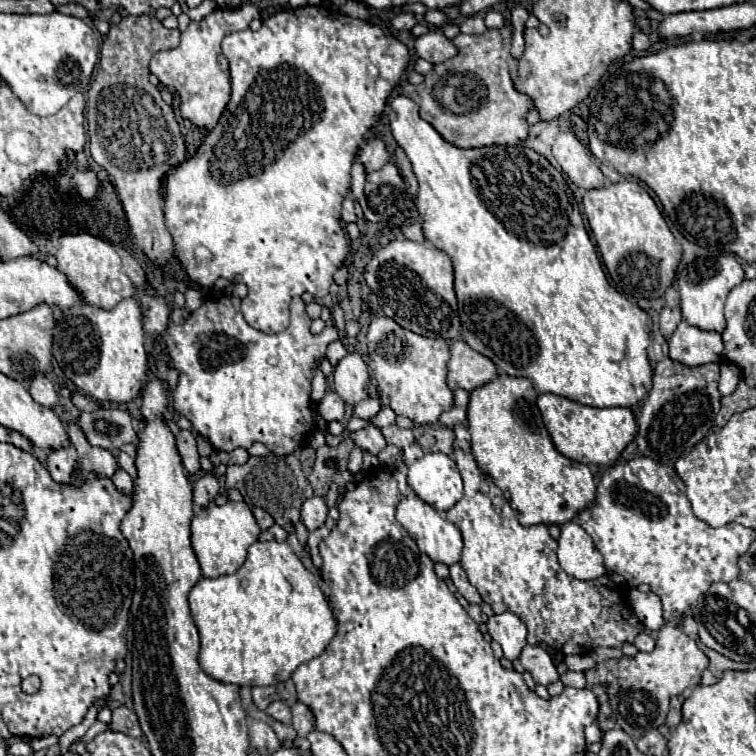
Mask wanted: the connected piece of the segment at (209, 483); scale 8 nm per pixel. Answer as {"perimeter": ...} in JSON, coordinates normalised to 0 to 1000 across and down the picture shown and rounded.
{"perimeter":[[[270,627],[259,640],[257,640],[257,667],[262,669],[275,669],[286,656],[288,656],[288,635],[283,627]]]}

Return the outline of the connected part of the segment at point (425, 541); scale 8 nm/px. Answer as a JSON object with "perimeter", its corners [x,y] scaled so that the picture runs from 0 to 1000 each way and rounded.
{"perimeter":[[[534,656],[526,669],[524,669],[524,688],[532,693],[532,698],[540,701],[542,712],[553,720],[558,730],[569,735],[571,743],[587,743],[587,746],[601,746],[608,741],[611,730],[611,709],[608,701],[595,693],[579,675],[574,675],[569,667],[556,661],[553,656]]]}

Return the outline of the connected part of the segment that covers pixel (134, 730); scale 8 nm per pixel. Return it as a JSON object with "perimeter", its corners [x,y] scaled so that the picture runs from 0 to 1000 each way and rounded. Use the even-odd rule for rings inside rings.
{"perimeter":[[[156,934],[156,937],[148,939],[146,963],[156,966],[156,968],[167,968],[169,974],[177,974],[177,976],[188,974],[188,966],[185,966],[180,944],[172,937],[167,937],[167,934]]]}

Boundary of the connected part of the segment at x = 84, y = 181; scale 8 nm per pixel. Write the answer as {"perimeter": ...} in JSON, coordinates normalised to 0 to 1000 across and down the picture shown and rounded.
{"perimeter":[[[103,222],[98,230],[98,249],[108,262],[122,265],[127,259],[127,251],[130,251],[127,230],[119,222]]]}

